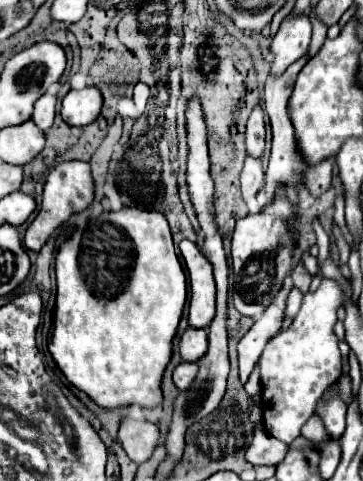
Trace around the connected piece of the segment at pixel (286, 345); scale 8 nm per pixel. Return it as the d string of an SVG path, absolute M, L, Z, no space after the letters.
M323 278L315 292L303 296L301 308L289 330L285 328L275 338L271 338L259 358L259 374L263 386L263 426L273 438L285 444L291 444L299 436L301 426L313 416L319 396L323 396L323 392L341 376L339 340L333 332L337 322L337 308L341 304L343 292L337 282Z

